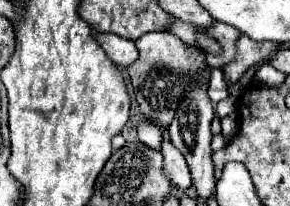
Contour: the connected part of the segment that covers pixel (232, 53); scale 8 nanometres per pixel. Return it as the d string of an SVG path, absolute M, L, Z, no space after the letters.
M216 21L206 33L208 33L210 37L214 37L214 39L222 45L222 49L224 49L220 57L208 55L208 65L222 69L222 67L228 65L230 61L234 61L234 57L236 57L236 41L238 41L238 37L240 37L240 31L236 31L232 25L224 25L224 23Z

